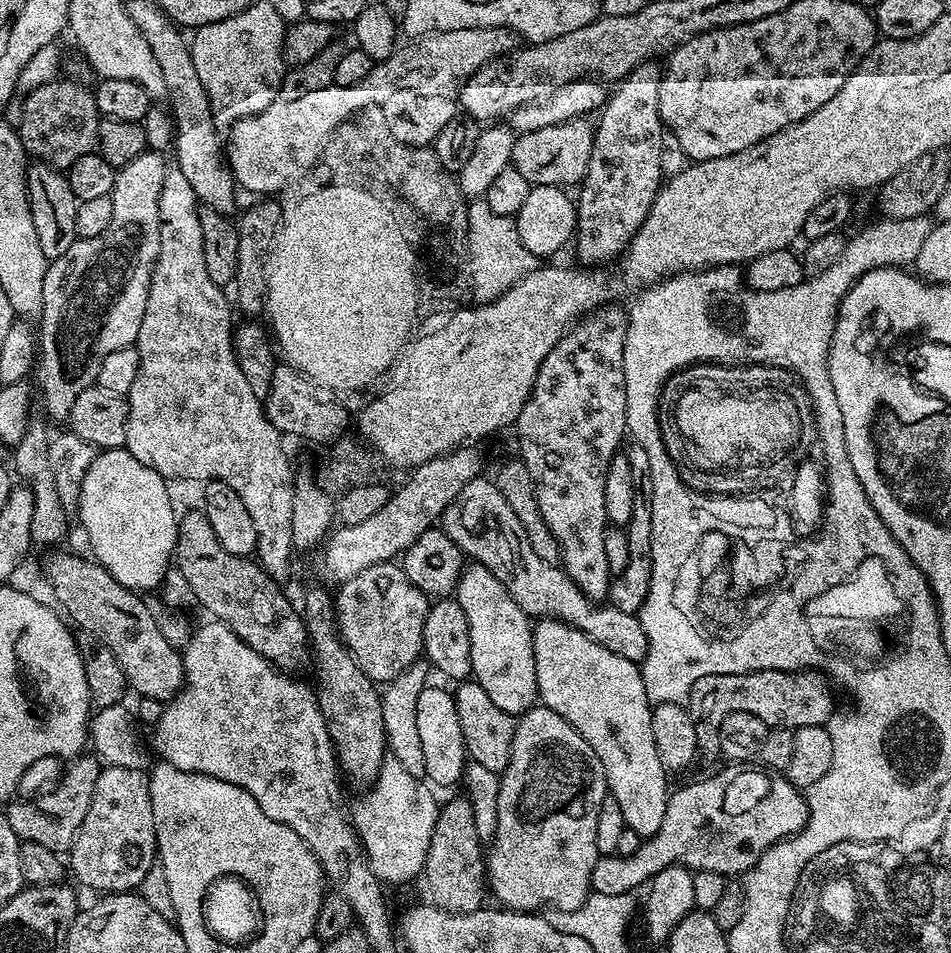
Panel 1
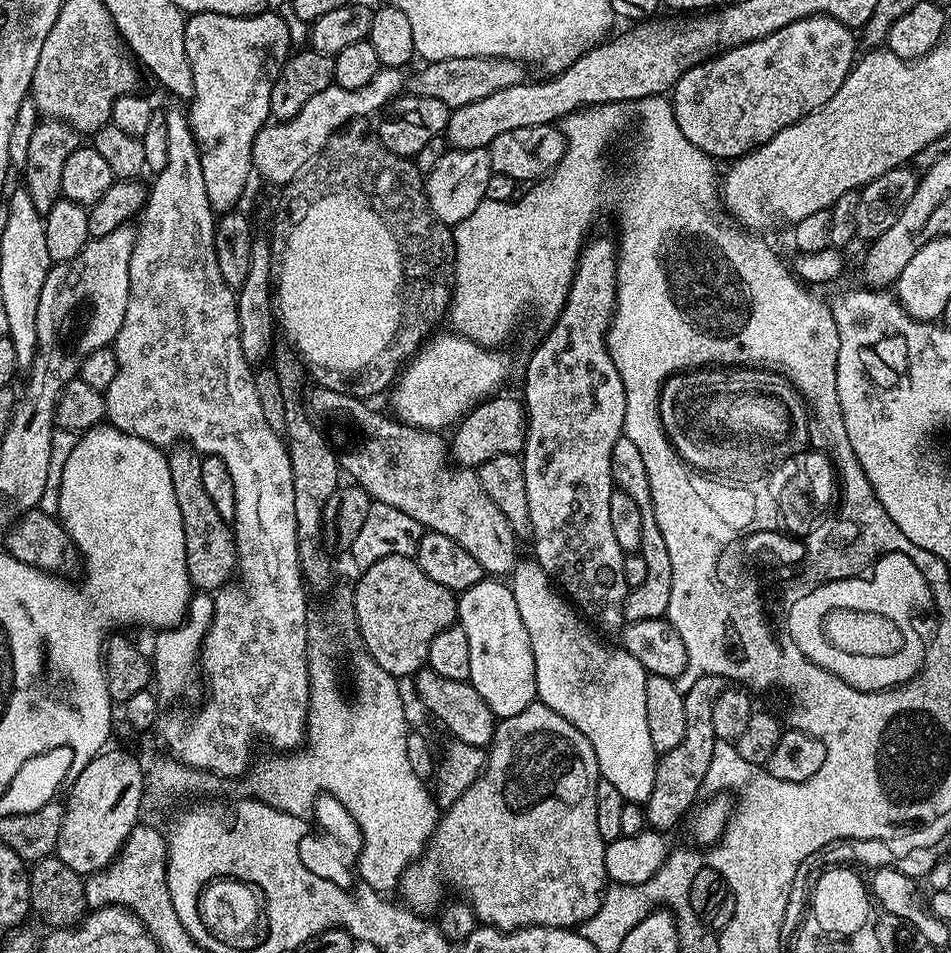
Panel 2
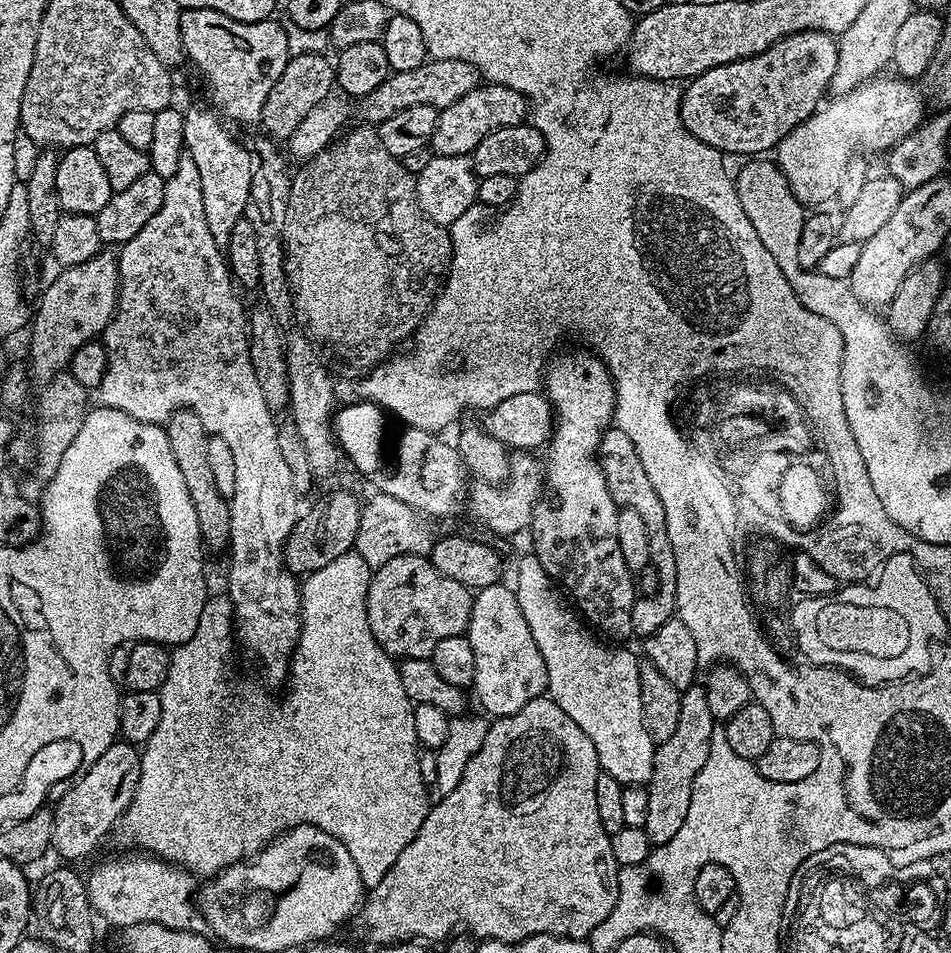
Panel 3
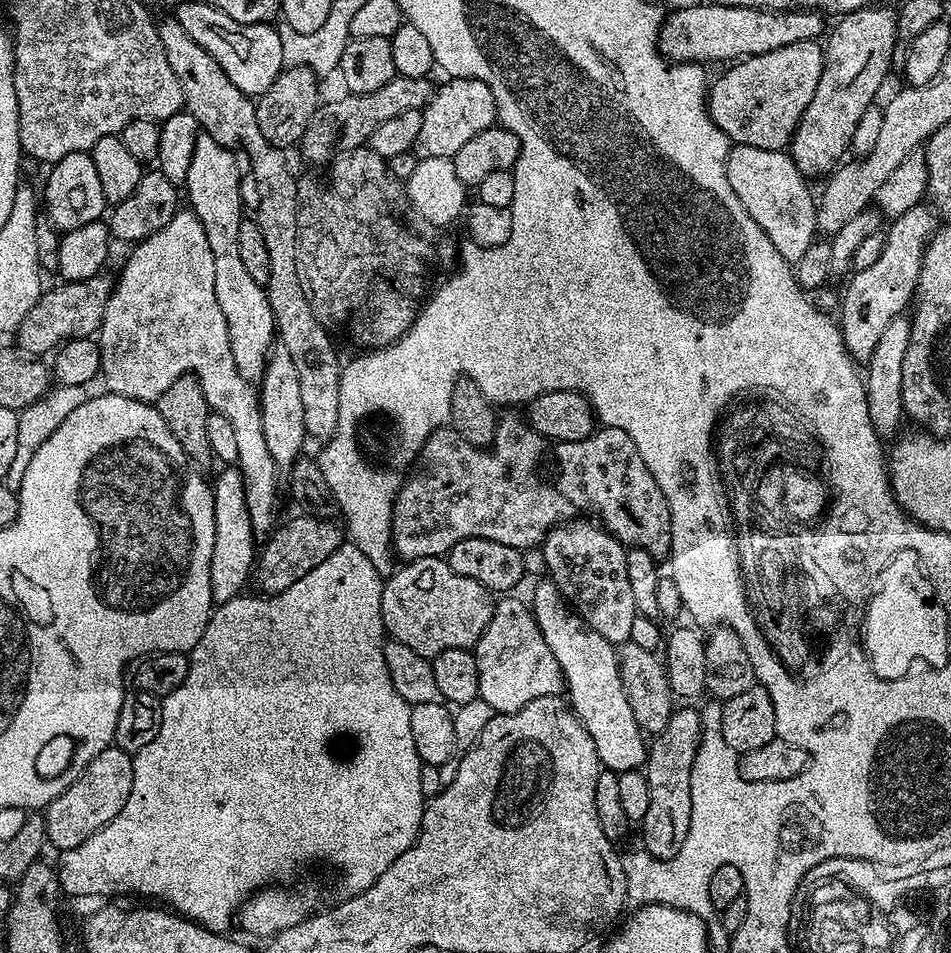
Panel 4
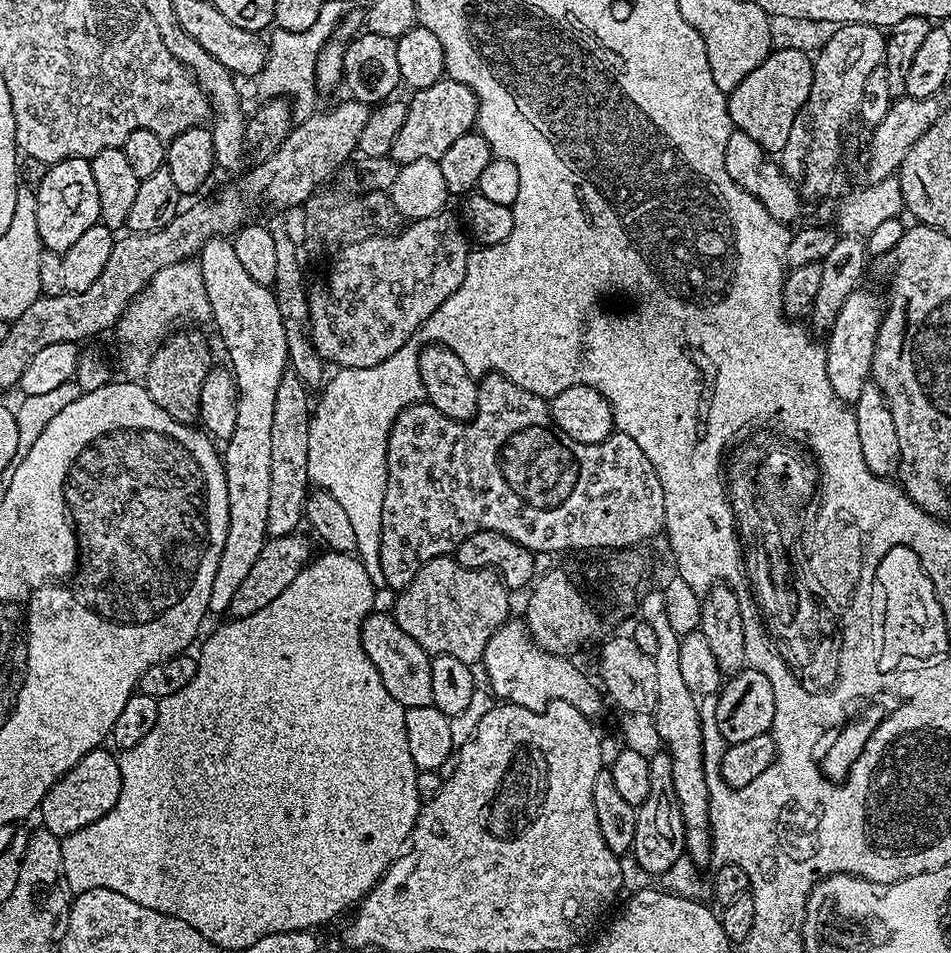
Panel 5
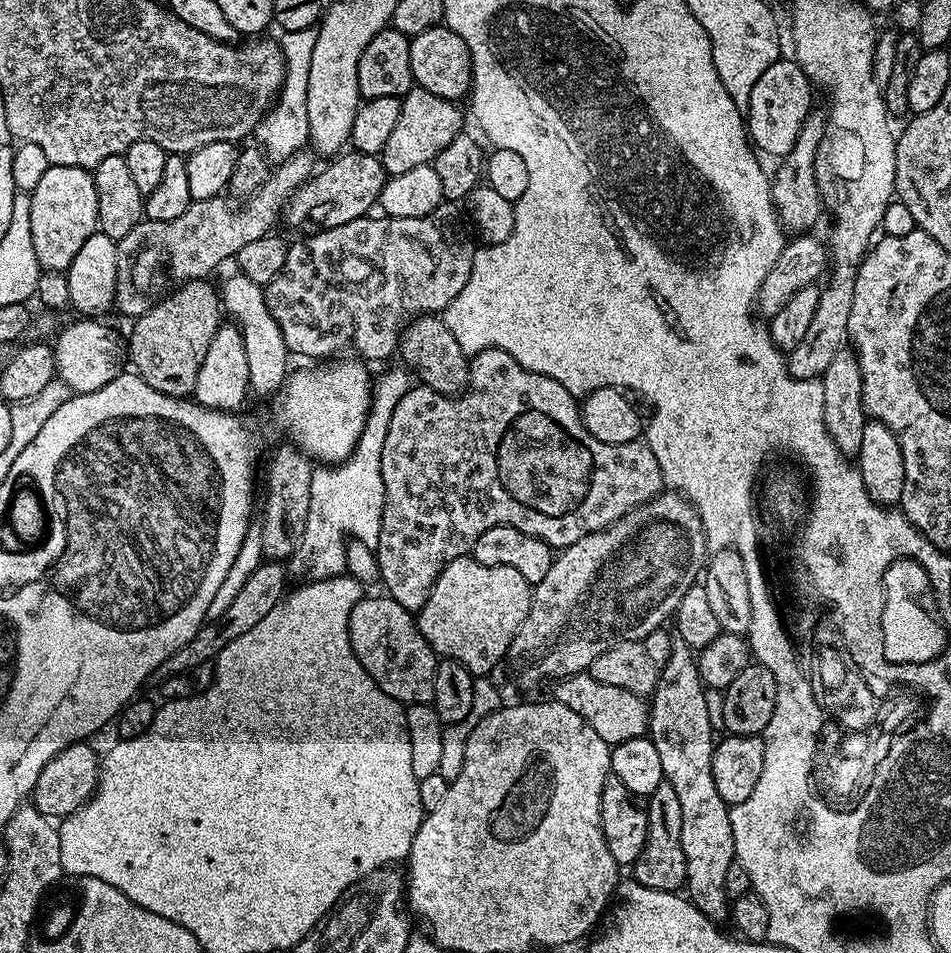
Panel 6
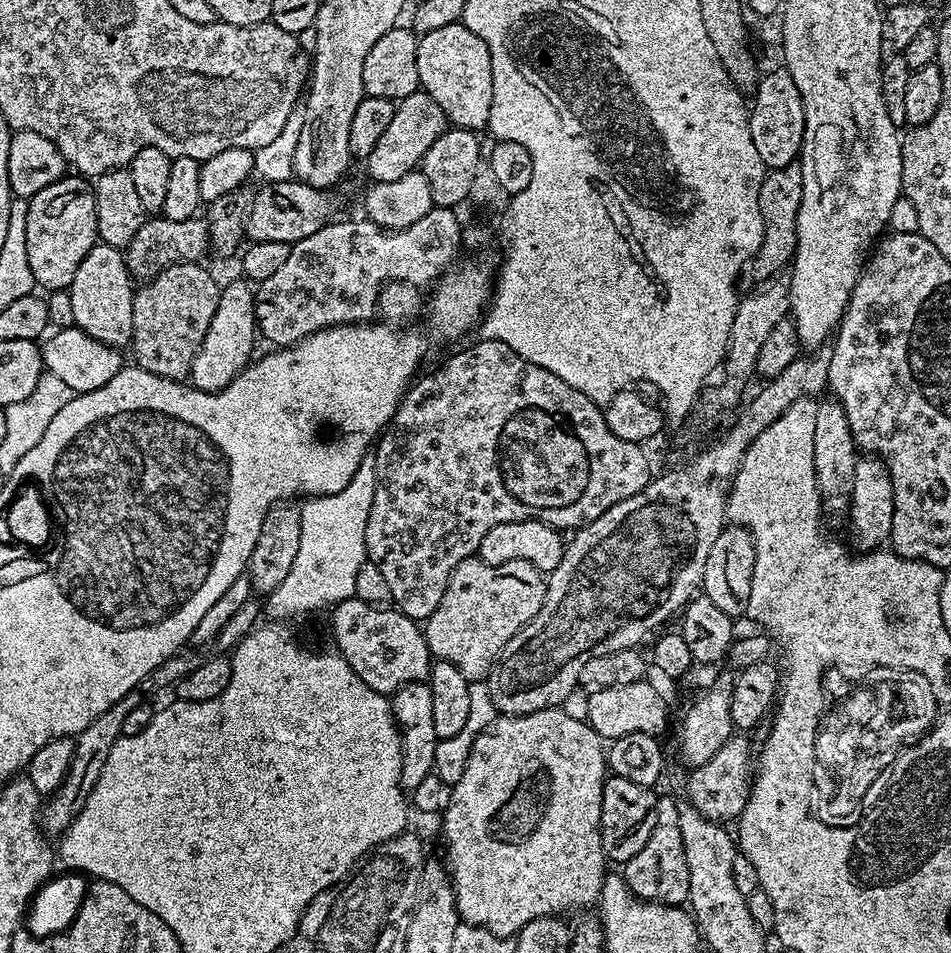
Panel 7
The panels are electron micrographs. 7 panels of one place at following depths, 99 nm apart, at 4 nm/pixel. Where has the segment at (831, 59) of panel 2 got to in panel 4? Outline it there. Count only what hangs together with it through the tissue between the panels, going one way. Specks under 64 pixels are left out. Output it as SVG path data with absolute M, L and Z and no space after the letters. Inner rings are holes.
M815 40L794 42L794 46L782 46L782 50L770 50L766 54L749 56L746 60L733 63L725 67L728 69L716 81L711 81L706 97L708 116L733 145L745 144L770 151L787 149L806 106L810 106L810 98L814 98L814 90L818 90L823 65L824 49Z

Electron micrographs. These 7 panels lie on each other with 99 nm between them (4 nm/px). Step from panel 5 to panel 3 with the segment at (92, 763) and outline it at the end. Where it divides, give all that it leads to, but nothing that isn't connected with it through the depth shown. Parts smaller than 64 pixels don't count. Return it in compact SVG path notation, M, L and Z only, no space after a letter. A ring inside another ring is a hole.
M127 742L111 744L98 758L98 762L87 765L65 787L60 801L54 804L54 834L52 835L51 851L61 856L61 861L76 862L88 856L108 836L111 828L119 825L124 811L134 798L134 790L138 790L140 777L140 753L137 745Z

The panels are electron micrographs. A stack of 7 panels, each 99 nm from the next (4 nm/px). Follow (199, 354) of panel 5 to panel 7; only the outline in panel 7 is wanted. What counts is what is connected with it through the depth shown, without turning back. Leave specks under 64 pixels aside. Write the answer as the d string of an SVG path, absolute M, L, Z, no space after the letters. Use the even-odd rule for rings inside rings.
M200 262L166 266L151 280L145 280L133 291L134 326L130 351L135 367L162 378L189 379L194 354L210 330L214 310L218 310L221 285L204 269Z

